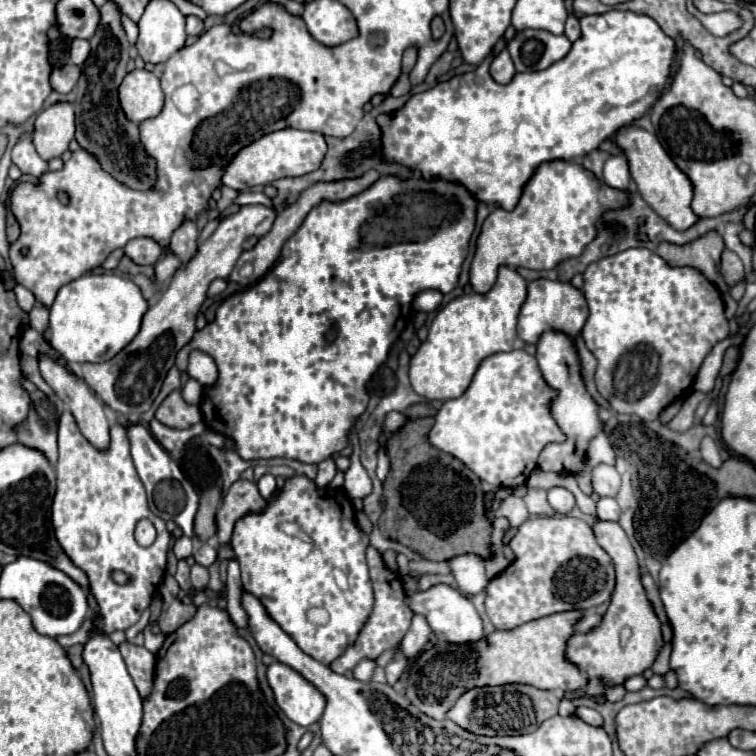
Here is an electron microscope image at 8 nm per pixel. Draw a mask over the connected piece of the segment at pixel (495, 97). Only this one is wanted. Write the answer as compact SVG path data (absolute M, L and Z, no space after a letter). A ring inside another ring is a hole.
M609 11L603 15L583 15L581 19L581 37L573 43L571 53L567 53L567 57L563 57L563 61L557 61L555 65L539 71L539 73L515 73L515 77L511 79L511 83L507 85L499 85L493 81L489 73L489 67L493 60L493 52L490 53L483 63L467 73L455 75L449 81L441 81L435 87L411 95L409 101L395 111L389 113L381 113L377 117L377 125L381 127L381 159L385 163L401 163L405 167L417 167L421 171L421 177L443 177L443 181L459 181L459 185L463 185L469 193L475 193L475 199L487 205L499 205L505 211L511 211L523 191L523 185L531 179L531 175L535 173L535 169L545 163L545 161L573 161L573 159L583 159L585 155L589 155L593 149L597 149L605 139L609 139L619 127L629 125L633 121L637 121L639 117L643 117L649 107L657 101L657 97L669 89L669 67L673 63L675 57L675 41L671 37L667 37L661 27L647 15L637 15L631 11Z

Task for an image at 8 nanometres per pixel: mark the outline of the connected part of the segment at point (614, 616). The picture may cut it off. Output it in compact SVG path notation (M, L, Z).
M597 521L593 525L593 533L597 537L597 543L609 553L613 559L613 565L617 569L617 585L611 597L611 603L599 621L597 627L593 627L589 633L573 633L567 641L565 657L573 665L577 665L587 675L587 687L585 693L593 697L605 695L605 687L623 685L625 679L633 675L641 675L645 669L649 669L659 655L659 649L663 647L661 637L661 621L657 619L653 605L649 603L645 589L641 585L641 573L637 555L633 551L633 545L629 543L629 537L621 529L619 523L611 521Z

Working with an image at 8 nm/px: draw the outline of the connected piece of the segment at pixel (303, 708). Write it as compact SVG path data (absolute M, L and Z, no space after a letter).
M277 661L269 667L267 681L275 693L277 705L291 721L309 727L311 723L321 719L327 703L325 695L301 673Z

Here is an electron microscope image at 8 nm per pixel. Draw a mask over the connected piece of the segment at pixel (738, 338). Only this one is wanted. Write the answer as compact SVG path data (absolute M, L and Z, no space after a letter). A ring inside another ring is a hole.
M735 333L735 335L731 335L731 337L723 339L723 341L719 341L719 343L709 351L709 355L705 357L705 361L703 361L699 373L697 373L695 381L693 381L693 389L703 391L703 393L709 393L709 391L713 389L713 385L715 385L713 381L715 381L717 375L719 375L725 349L731 347L731 345L741 345L741 343L743 343L743 335L741 335L741 333ZM697 379L703 381L703 383L697 383Z

